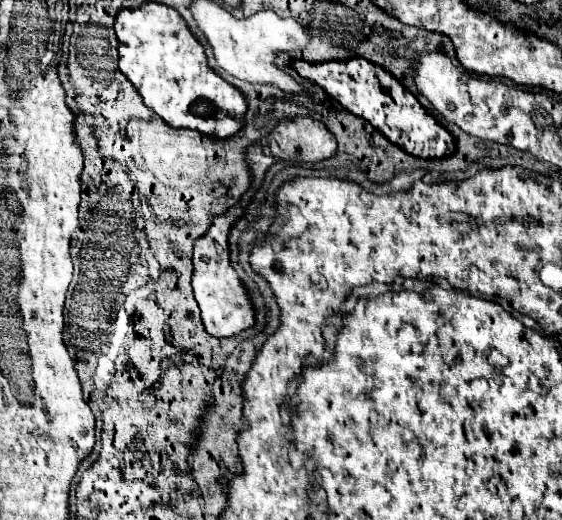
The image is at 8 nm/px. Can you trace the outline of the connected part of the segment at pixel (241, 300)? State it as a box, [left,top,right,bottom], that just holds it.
[192,233,254,337]

